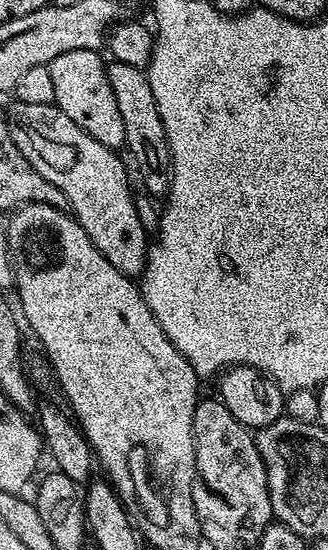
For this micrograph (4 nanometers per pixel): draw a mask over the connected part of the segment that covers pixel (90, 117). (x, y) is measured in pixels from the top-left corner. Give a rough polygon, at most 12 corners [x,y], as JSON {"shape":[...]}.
{"shape":[[97,51],[47,66],[53,103],[104,147],[125,145],[123,117]]}

